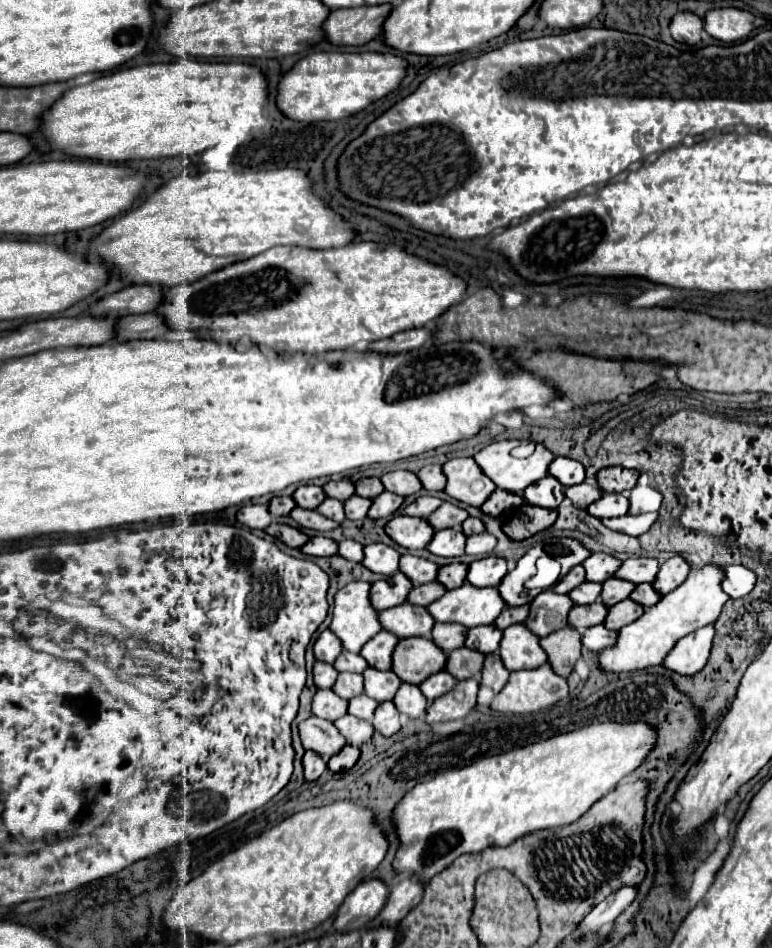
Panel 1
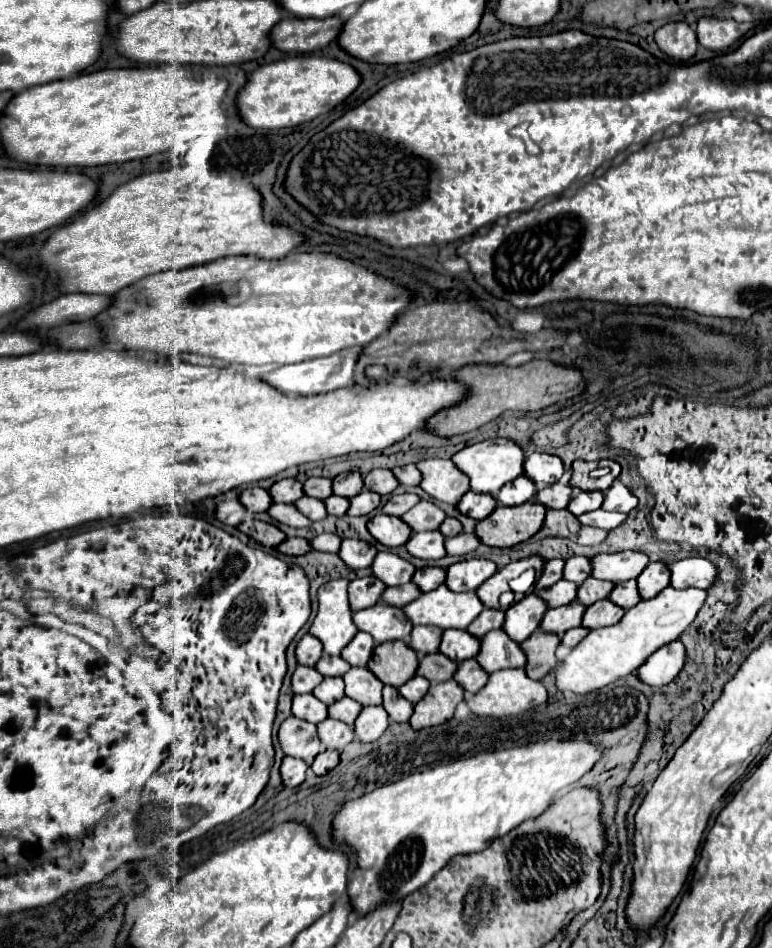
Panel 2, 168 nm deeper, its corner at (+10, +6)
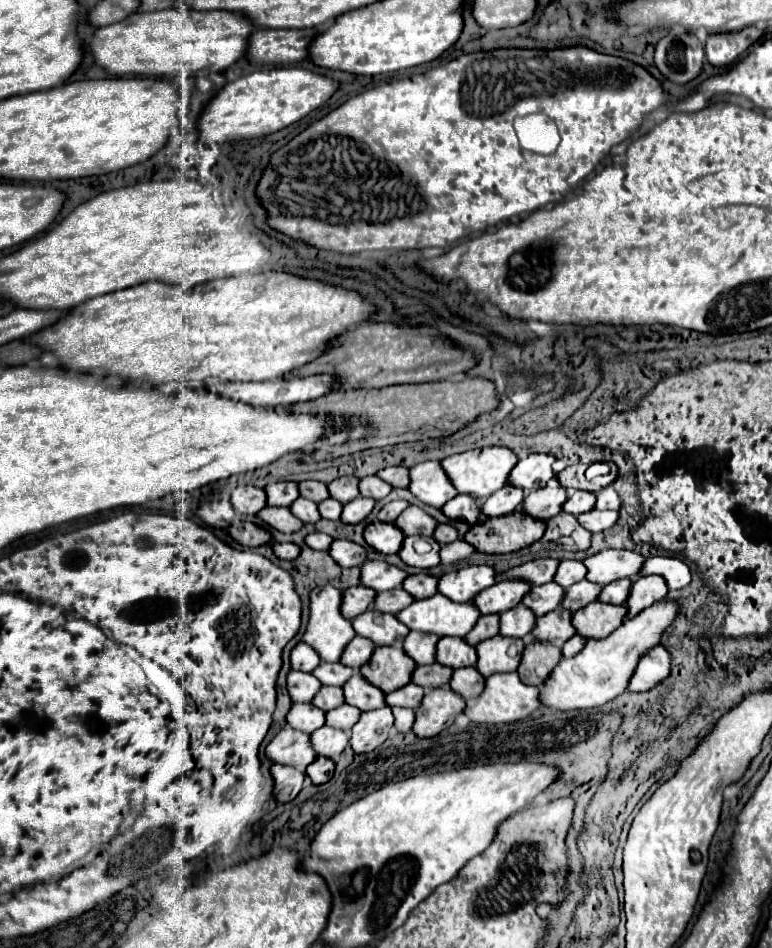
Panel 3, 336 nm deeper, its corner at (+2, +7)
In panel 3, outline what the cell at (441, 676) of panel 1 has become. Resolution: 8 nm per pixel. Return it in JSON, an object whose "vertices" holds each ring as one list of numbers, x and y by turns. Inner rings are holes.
{"vertices":[[410,682,408,686,386,694,386,704,388,706,406,706,406,708,416,710,420,706,422,698,424,698,424,688,414,684,414,682]]}

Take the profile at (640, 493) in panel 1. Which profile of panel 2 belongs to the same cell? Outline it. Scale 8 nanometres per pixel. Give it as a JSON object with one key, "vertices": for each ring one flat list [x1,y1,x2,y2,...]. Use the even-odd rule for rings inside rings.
{"vertices":[[616,479,612,483,612,487,604,491,604,505,602,505,602,509,630,513,636,505,638,505,638,499,620,483,620,479]]}

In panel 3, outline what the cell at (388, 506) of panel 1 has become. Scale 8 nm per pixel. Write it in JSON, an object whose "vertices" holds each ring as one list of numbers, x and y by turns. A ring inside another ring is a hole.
{"vertices":[[358,496,356,500,344,504,344,512,340,516,340,520,344,520,346,524,356,524,356,522,362,522,374,508,374,500,372,498,364,498,364,496]]}

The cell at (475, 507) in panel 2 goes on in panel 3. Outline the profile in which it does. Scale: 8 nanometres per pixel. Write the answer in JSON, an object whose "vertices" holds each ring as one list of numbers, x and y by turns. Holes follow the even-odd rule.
{"vertices":[[458,494,454,500,444,504,442,512,448,518,452,518,452,520,464,520,468,524,476,524,476,520,482,514,480,504,472,496,468,496,468,494]]}

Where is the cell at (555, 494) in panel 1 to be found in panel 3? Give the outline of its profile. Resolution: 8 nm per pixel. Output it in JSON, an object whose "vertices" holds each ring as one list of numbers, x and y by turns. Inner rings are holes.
{"vertices":[[506,484,500,492,492,494,484,504,482,504,482,514,484,516,504,516,516,512,524,502,524,490,516,488,512,484]]}

